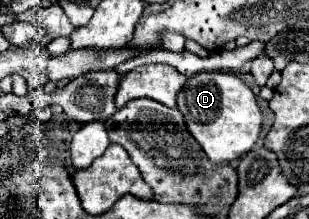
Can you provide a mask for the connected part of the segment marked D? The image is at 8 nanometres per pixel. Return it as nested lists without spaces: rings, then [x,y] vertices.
[[[204,71],[190,77],[178,95],[178,109],[212,163],[242,159],[258,141],[264,119],[252,89],[236,75],[220,71]]]

